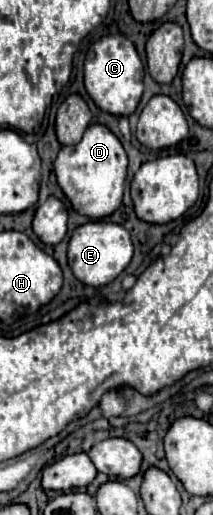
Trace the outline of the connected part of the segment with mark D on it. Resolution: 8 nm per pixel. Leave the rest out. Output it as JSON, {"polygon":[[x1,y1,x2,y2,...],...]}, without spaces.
{"polygon":[[92,124,86,128,82,140,76,146,62,146,54,160,54,172,62,192,78,214,90,218,104,218,118,210,126,186,126,168,126,150,104,124]]}

